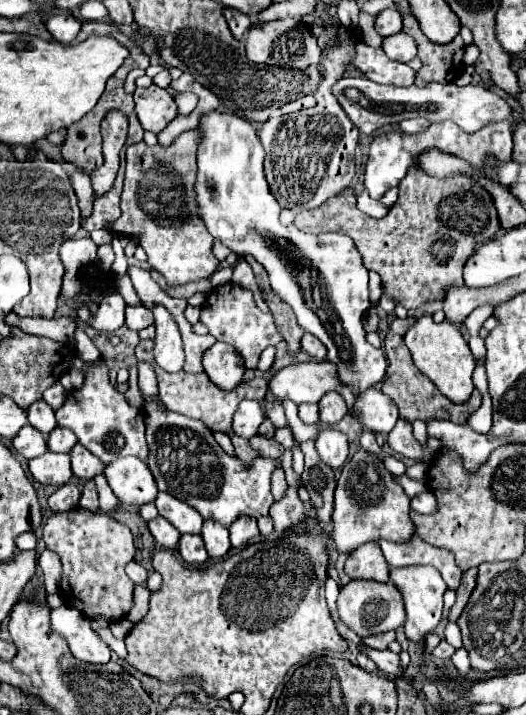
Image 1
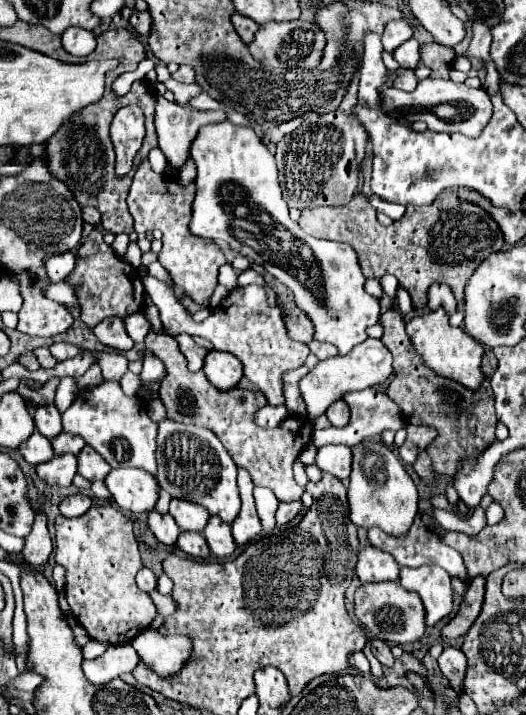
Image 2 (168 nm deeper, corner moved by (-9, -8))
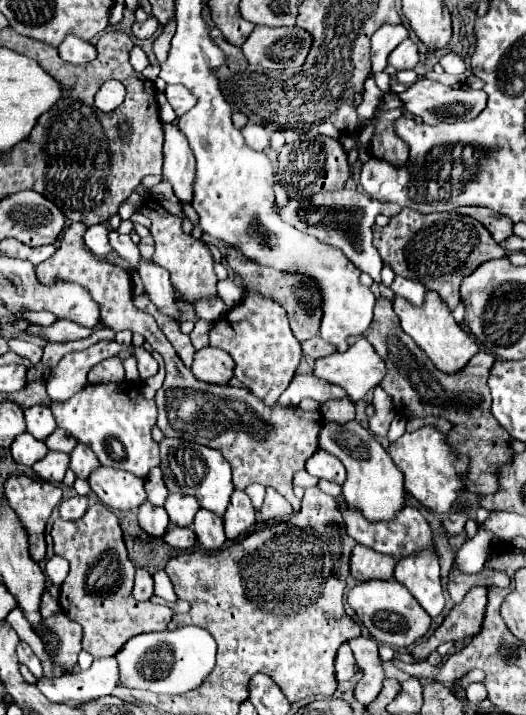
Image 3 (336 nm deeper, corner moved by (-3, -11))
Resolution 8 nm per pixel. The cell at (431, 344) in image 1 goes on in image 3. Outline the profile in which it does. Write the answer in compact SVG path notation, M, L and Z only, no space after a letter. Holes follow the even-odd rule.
M429 290L427 296L425 296L425 304L421 308L415 308L411 304L407 304L407 300L395 296L393 300L393 308L395 308L395 314L399 316L401 320L401 328L405 334L409 334L417 346L431 358L431 362L435 364L437 370L445 372L445 374L453 374L453 372L459 372L461 368L465 368L465 364L479 352L479 344L477 340L467 334L451 316L447 304L439 298L437 292Z

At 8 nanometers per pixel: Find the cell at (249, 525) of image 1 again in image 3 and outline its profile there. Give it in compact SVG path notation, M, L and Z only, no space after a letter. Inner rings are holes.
M235 490L231 494L231 502L223 516L225 534L229 540L237 540L255 524L255 510L251 506L249 496L243 490Z

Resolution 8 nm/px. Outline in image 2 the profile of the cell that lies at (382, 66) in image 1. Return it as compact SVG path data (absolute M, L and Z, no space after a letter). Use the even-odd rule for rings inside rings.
M399 69L397 71L397 79L393 81L393 87L403 91L413 91L417 86L417 77L413 71L409 69Z

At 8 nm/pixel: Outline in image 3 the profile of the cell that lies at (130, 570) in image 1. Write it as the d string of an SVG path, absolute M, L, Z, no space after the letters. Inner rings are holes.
M137 570L131 596L135 600L149 600L153 596L153 578L147 570Z

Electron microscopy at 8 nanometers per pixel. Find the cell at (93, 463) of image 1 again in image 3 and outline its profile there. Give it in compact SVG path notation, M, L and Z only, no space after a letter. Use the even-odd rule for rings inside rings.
M77 444L75 450L71 452L71 464L69 464L69 468L75 472L77 478L87 478L99 466L101 464L99 464L97 456L85 444Z

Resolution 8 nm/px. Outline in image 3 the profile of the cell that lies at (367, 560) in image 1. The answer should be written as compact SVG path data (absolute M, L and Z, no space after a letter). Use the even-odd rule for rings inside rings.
M357 544L351 554L351 574L359 582L369 580L391 580L395 570L395 560L391 556L385 556L381 552L373 552L371 548L365 548Z

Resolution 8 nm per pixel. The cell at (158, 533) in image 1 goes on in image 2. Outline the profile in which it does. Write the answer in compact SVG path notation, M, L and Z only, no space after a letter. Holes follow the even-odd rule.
M155 509L149 511L147 515L149 515L149 519L147 519L149 529L155 533L155 537L157 537L161 543L165 543L165 545L175 545L179 533L181 533L179 527L177 527L177 523L175 523L175 519L173 519L169 513L161 515L161 513L157 513Z

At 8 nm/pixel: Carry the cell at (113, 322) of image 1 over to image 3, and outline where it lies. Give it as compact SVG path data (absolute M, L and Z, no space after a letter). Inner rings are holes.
M101 340L87 350L67 354L47 378L47 394L53 402L65 402L87 384L87 372L105 358L121 354L121 344L115 340Z

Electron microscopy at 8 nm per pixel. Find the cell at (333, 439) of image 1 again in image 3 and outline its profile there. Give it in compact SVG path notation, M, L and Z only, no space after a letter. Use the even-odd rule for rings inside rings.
M321 448L307 460L305 470L315 478L325 478L335 484L345 482L345 466L341 464L341 460Z

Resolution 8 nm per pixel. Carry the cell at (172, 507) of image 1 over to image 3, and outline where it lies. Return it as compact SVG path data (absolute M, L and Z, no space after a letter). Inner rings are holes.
M169 494L165 502L165 510L171 518L173 526L191 526L193 518L201 506L193 496L181 496L181 494Z

